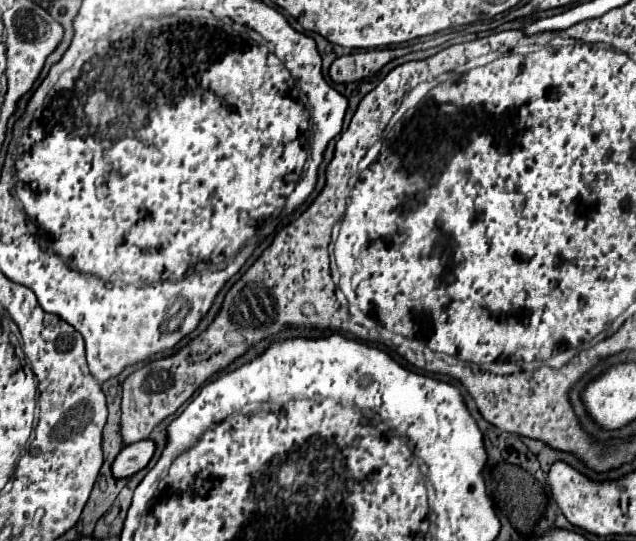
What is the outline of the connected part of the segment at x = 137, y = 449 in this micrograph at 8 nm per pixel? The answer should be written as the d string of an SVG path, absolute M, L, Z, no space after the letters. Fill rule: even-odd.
M143 439L143 441L129 445L129 447L123 447L123 451L115 457L115 461L111 465L113 477L115 479L131 477L133 473L141 471L149 463L153 453L155 453L155 443L149 439Z

